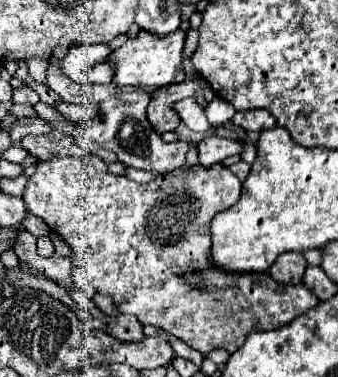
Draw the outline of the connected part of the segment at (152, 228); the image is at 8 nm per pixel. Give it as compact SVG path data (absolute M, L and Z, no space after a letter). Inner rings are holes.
M90 154L86 158L66 156L38 162L36 172L26 182L24 202L30 214L42 218L52 232L56 232L72 248L74 260L82 262L86 276L72 276L72 280L87 297L91 298L99 292L110 294L122 314L134 314L142 324L158 326L202 354L208 354L214 348L224 348L232 354L244 344L248 332L286 326L292 318L320 302L304 284L276 284L266 274L230 274L210 264L210 220L216 212L236 204L240 194L242 182L222 164L212 168L184 166L138 186L126 176L110 174L108 164L102 162L100 156ZM186 270L198 270L204 274L206 286L202 292L194 292L190 288L184 276ZM234 302L236 308L232 308L232 322L226 324L224 312Z

